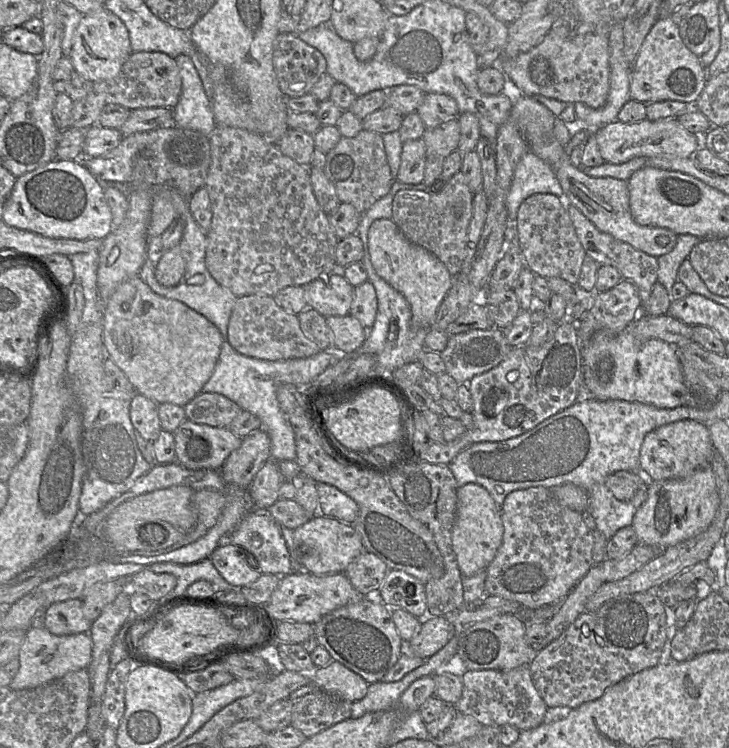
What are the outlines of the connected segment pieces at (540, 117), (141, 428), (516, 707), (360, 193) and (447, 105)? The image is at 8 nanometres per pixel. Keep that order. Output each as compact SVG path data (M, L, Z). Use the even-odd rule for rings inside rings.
M522 95L511 110L511 119L519 128L530 151L546 162L555 172L563 189L566 203L573 204L601 232L628 243L637 250L657 259L671 252L676 245L678 235L666 228L641 226L634 221L630 211L627 181L612 177L593 178L586 175L581 167L572 165L564 146L560 144L554 134L555 118L556 116L546 106L526 95ZM661 235L669 238L666 246L660 246L657 243L657 238Z
M138 393L133 395L130 404L131 422L147 441L156 441L162 431L158 405L160 404Z
M521 666L511 670L468 670L462 676L462 684L461 697L454 704L454 707L461 713L474 717L482 725L511 725L519 731L523 731L543 723L548 707L533 683L529 666Z
M362 130L353 138L342 137L326 154L324 172L333 183L341 203L351 204L360 213L387 195L396 181L387 160L382 134Z
M426 93L423 102L415 111L422 119L426 129L434 129L460 114L456 101L445 94Z

